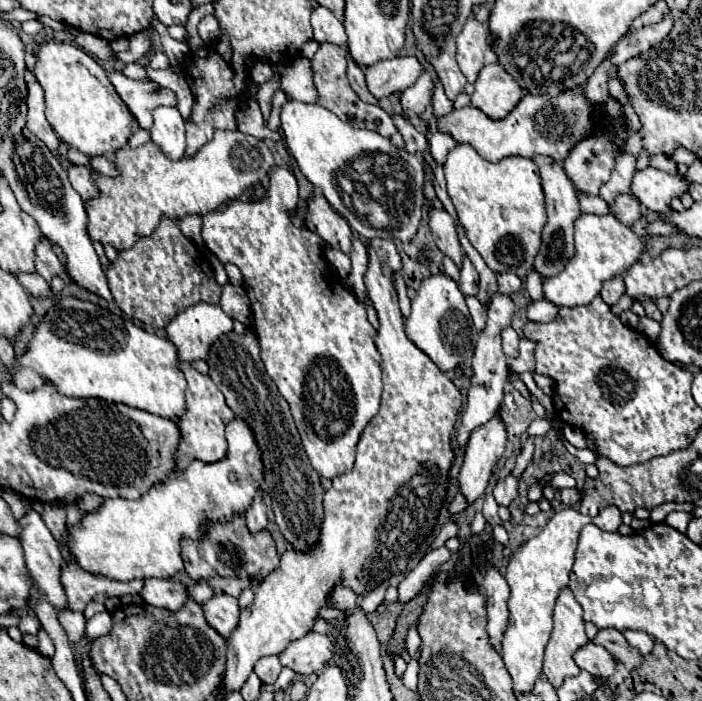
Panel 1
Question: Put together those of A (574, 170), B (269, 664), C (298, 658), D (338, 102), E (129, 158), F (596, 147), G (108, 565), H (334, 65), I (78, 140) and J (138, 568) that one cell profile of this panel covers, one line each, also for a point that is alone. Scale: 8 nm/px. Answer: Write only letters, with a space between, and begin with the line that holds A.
A F
B
C
D H
E
G J
I

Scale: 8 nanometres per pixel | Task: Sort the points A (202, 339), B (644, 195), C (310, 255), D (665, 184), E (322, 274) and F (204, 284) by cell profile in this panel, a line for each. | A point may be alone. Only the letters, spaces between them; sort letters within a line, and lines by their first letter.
A
B D
C E
F

